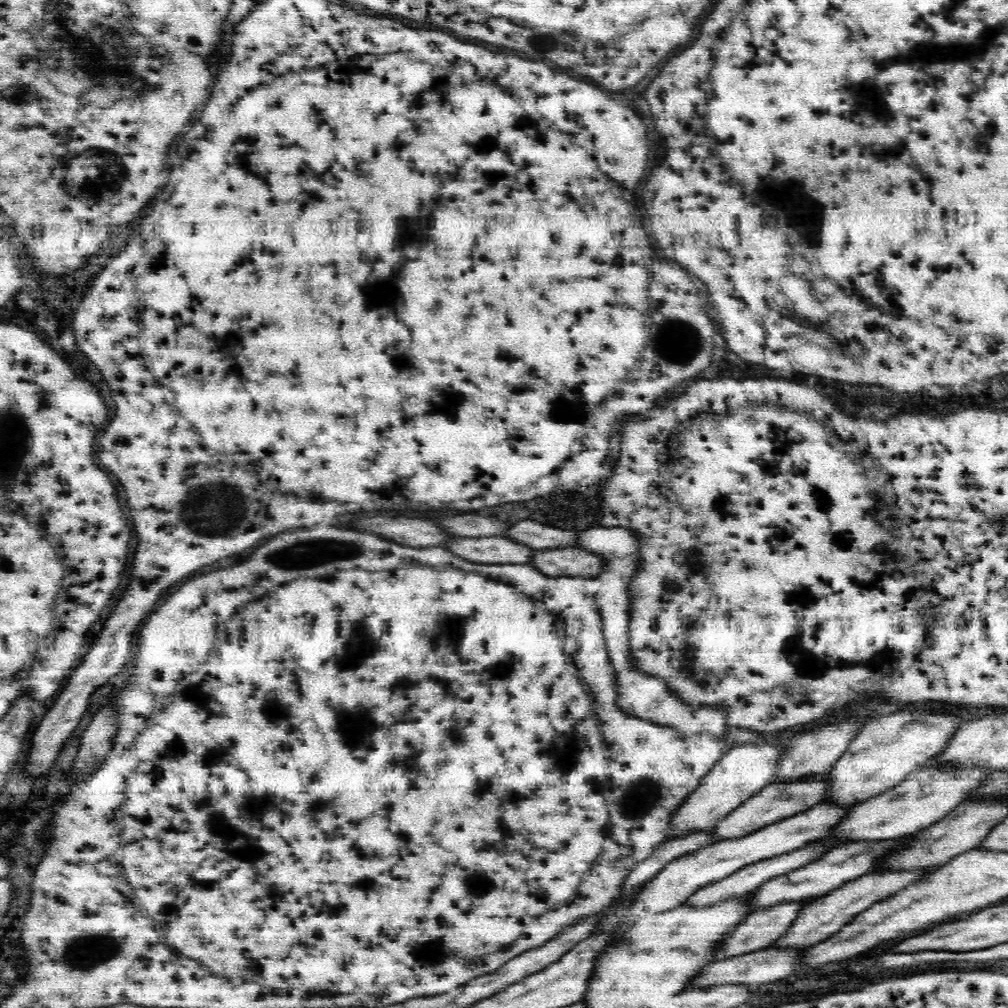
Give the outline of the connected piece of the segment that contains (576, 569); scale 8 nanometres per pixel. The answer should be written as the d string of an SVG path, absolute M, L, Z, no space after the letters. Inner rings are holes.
M582 547L536 550L532 556L532 567L550 577L572 575L576 577L596 577L602 572L602 559Z

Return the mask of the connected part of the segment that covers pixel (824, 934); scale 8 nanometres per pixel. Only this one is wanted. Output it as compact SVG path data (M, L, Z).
M910 869L899 871L876 871L861 876L856 880L848 881L840 886L840 888L831 890L826 895L816 897L814 899L808 899L804 906L802 906L802 910L800 910L798 918L792 922L792 926L786 930L786 934L784 934L783 938L778 939L776 942L772 942L772 944L770 944L770 946L767 948L783 949L784 947L788 947L788 949L804 949L818 942L828 940L828 938L831 938L832 934L840 932L840 930L842 930L842 928L844 928L844 926L846 926L846 924L848 924L852 918L856 918L860 912L864 912L864 910L870 908L872 904L876 904L876 902L880 902L880 900L884 900L884 898L892 896L892 894L896 894L898 890L904 890L904 888L906 888L906 886L910 886L912 882L918 882L919 880L922 880L922 878L924 878L926 874L929 874L930 871L934 870Z

